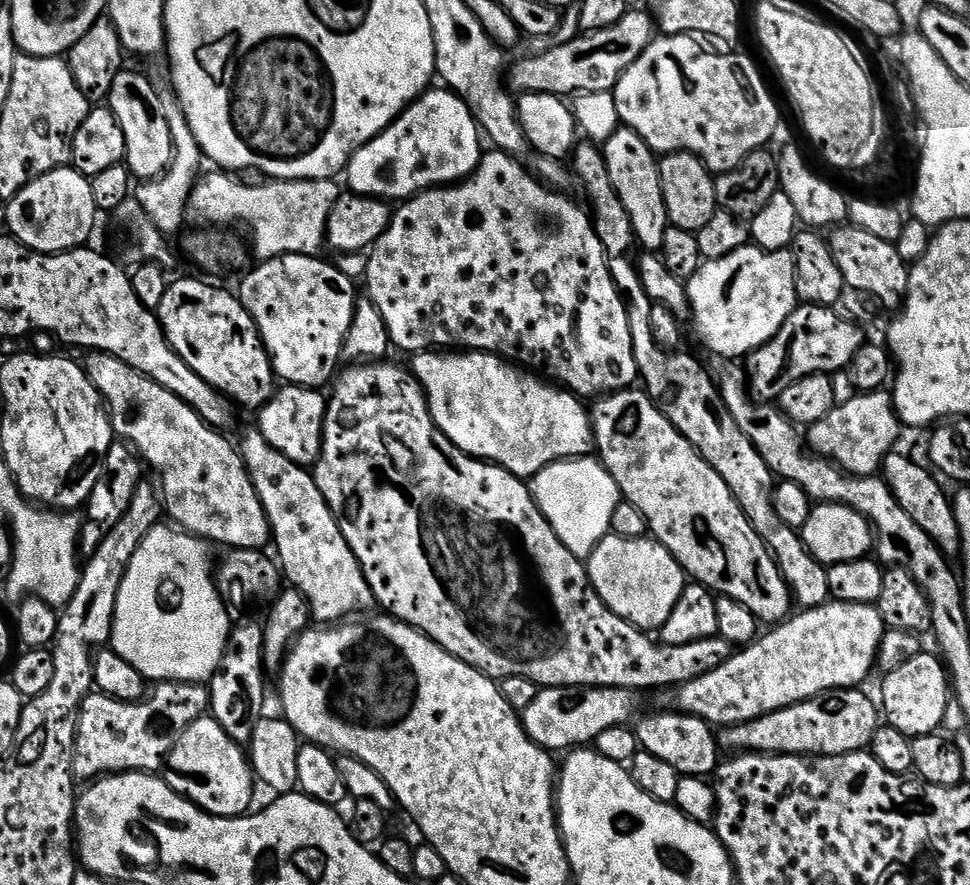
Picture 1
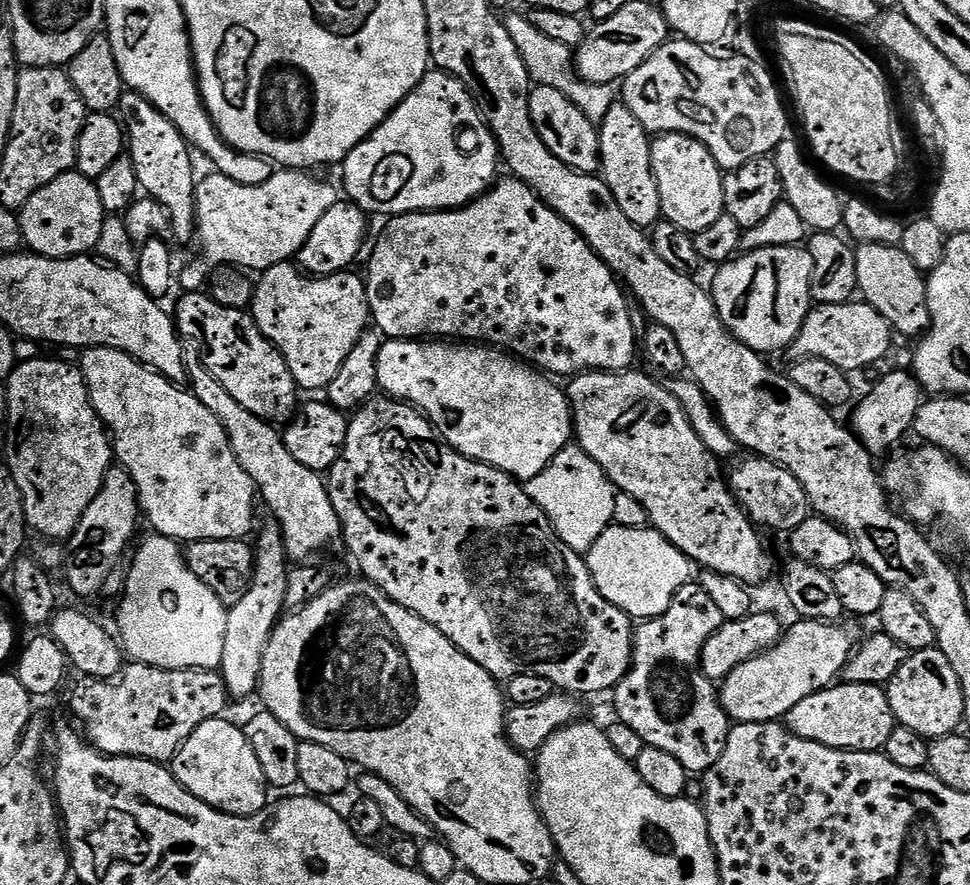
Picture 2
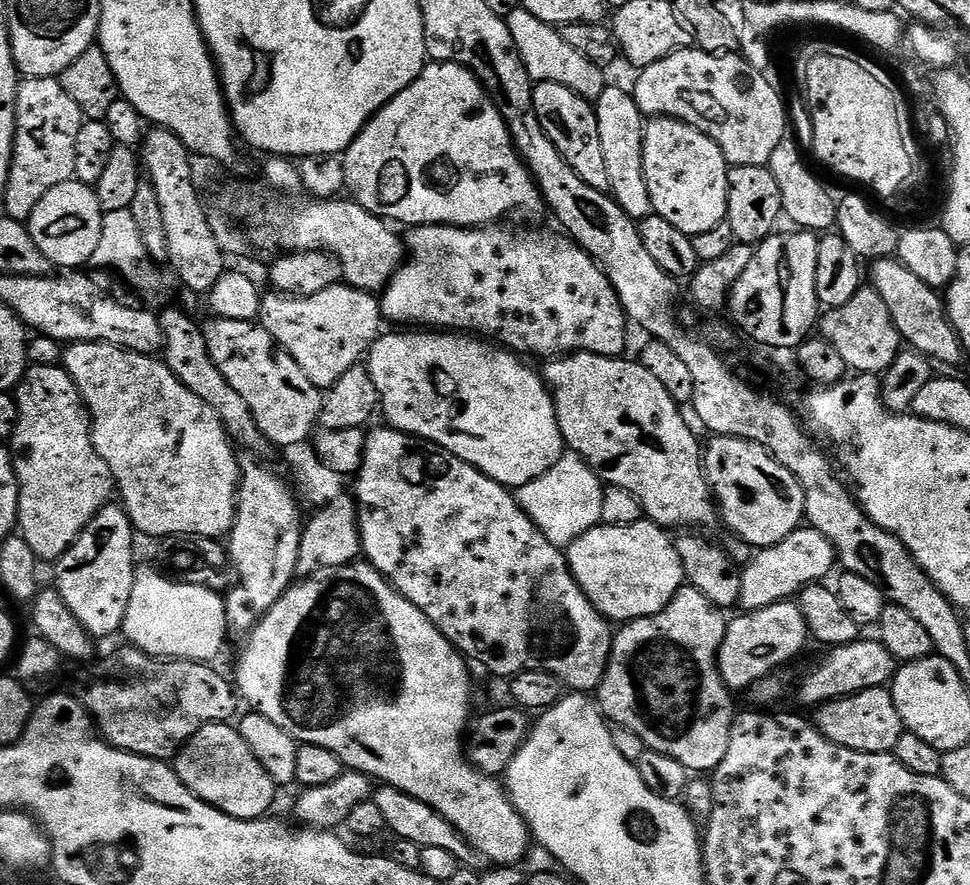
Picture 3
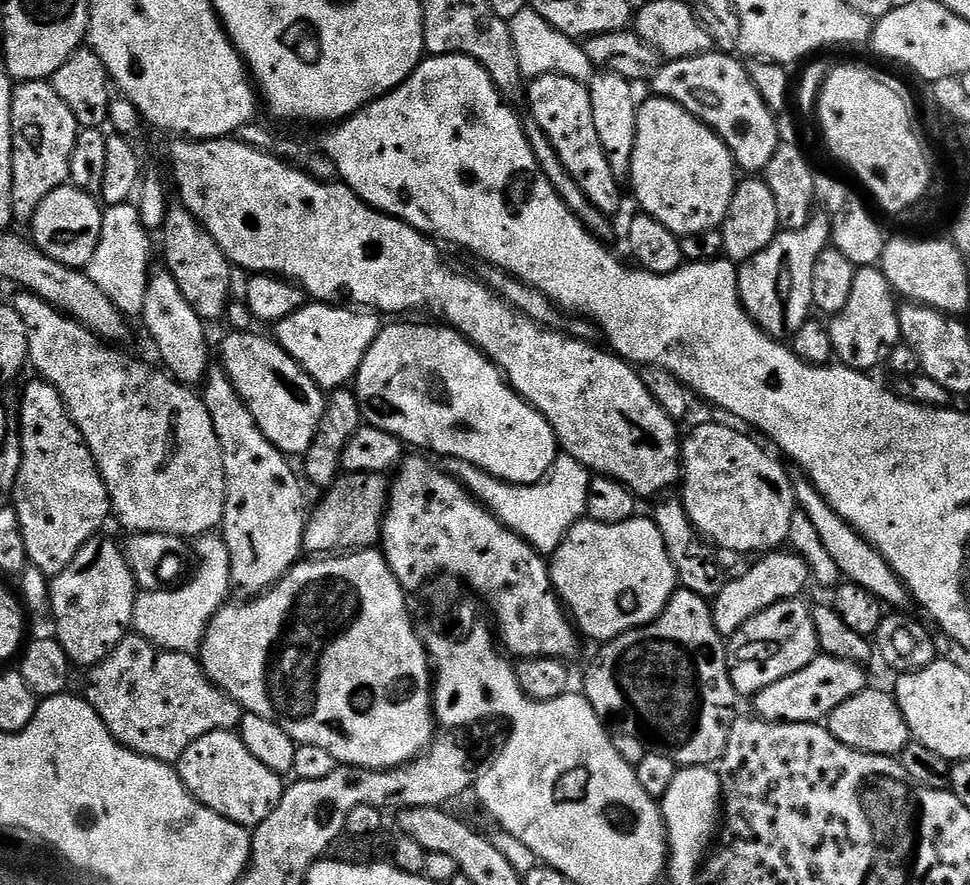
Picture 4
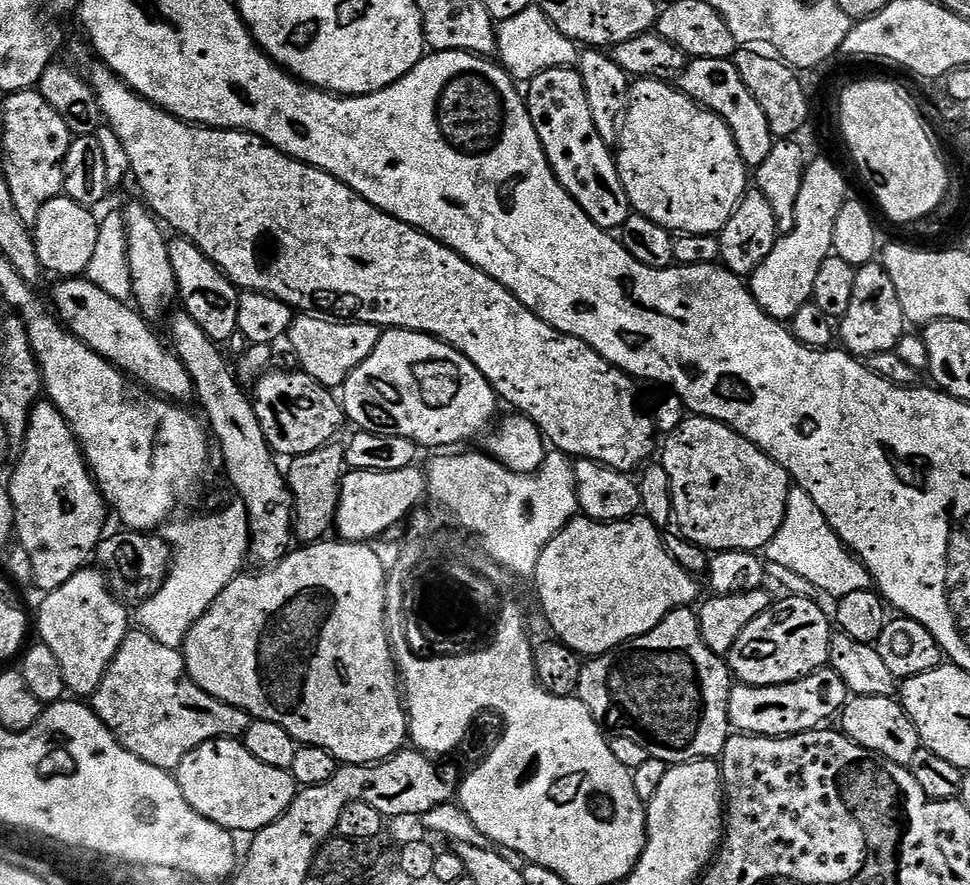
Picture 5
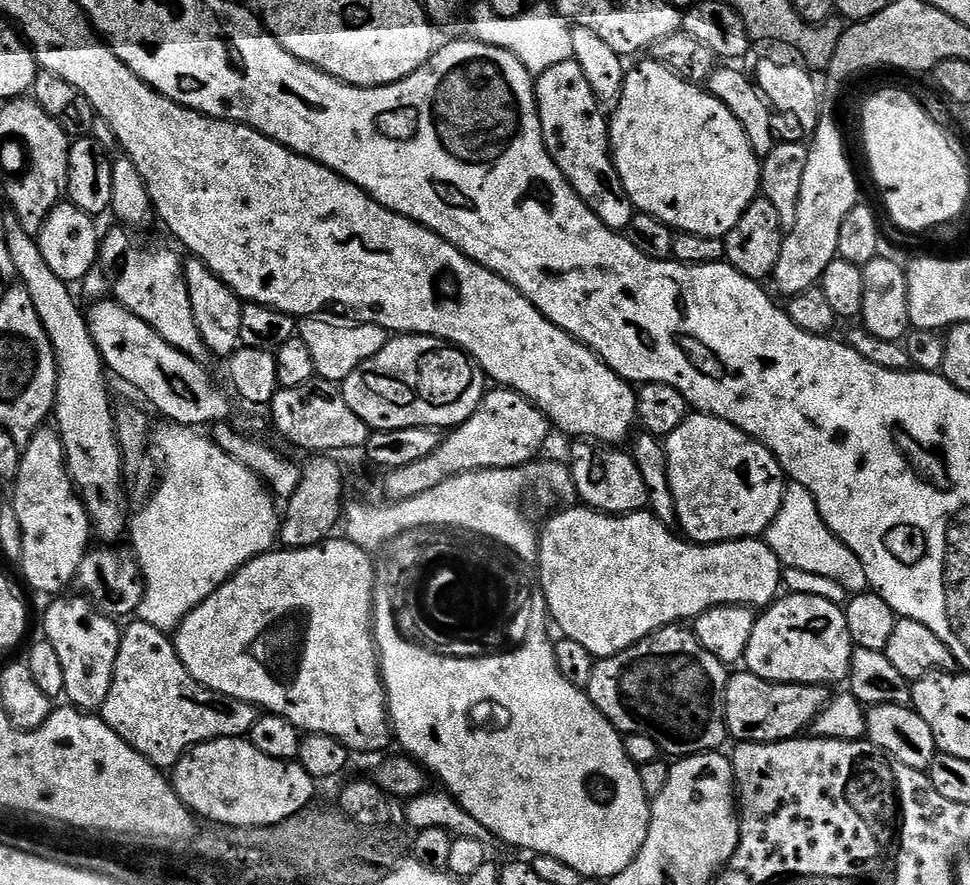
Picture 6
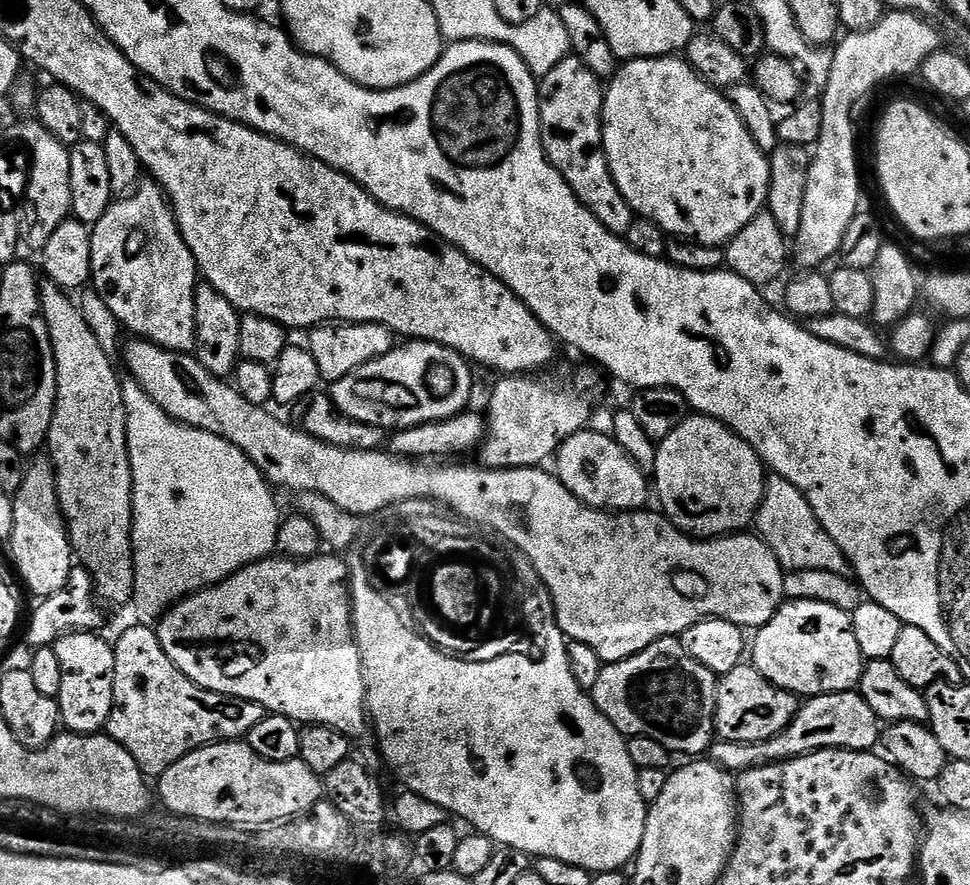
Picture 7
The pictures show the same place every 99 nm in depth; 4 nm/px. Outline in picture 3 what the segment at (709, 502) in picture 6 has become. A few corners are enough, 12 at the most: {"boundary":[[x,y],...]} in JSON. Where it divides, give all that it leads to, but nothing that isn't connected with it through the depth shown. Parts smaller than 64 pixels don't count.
{"boundary":[[712,436],[722,524],[756,550],[805,523],[798,478],[765,448]]}

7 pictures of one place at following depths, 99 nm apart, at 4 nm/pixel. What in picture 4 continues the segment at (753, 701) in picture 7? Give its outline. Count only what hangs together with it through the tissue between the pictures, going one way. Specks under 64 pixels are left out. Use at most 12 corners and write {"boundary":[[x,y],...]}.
{"boundary":[[817,654],[757,692],[755,715],[827,721],[869,687],[864,664]]}

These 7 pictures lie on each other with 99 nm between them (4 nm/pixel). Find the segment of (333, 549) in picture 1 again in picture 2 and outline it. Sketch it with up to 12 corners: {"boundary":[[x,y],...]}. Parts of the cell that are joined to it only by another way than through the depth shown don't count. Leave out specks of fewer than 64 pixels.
{"boundary":[[199,355],[192,395],[222,422],[292,562],[341,539],[319,472],[232,397]]}

